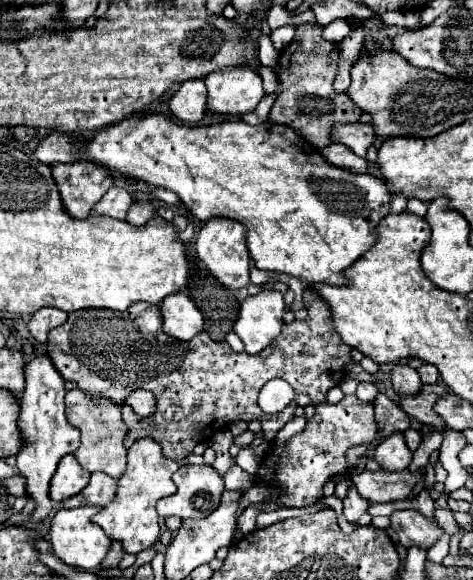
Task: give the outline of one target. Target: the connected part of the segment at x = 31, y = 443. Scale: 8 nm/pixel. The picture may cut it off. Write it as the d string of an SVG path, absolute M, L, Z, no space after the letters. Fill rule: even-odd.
M37 355L25 363L25 391L21 397L19 431L21 447L17 453L17 469L27 479L27 493L37 501L33 517L43 521L51 513L49 481L63 455L73 453L79 447L79 429L75 429L65 417L65 379L51 363L49 355Z

